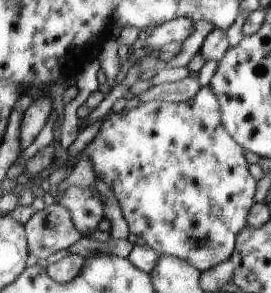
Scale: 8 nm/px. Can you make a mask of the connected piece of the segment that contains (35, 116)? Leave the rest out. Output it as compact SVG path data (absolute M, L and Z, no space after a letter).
M39 97L33 100L32 104L22 112L18 136L21 151L35 140L35 136L37 136L39 130L43 128L49 112L52 110L51 99L52 98Z

